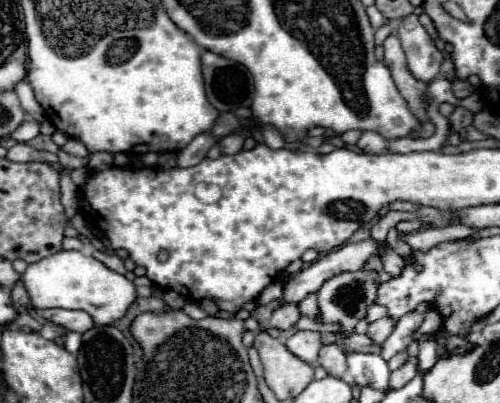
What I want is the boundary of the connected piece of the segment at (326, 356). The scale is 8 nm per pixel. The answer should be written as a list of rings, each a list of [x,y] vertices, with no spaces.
[[[323,345],[319,351],[319,359],[317,365],[321,365],[331,377],[339,377],[343,379],[347,373],[347,359],[341,347],[337,345]]]

